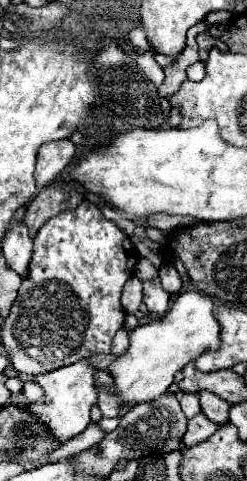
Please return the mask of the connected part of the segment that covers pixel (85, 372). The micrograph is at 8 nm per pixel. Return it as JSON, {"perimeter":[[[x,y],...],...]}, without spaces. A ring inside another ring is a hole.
{"perimeter":[[[81,359],[73,365],[57,369],[53,373],[43,373],[43,375],[37,375],[37,377],[18,374],[16,378],[23,382],[33,379],[37,385],[41,385],[45,389],[47,397],[43,401],[29,403],[29,409],[33,409],[37,413],[37,417],[41,417],[45,421],[45,425],[49,425],[51,433],[57,439],[67,441],[67,439],[83,433],[85,427],[91,423],[89,413],[91,413],[91,407],[97,405],[97,399],[99,399],[99,389],[95,385],[95,373],[97,373],[97,367],[91,365],[91,359]]]}

